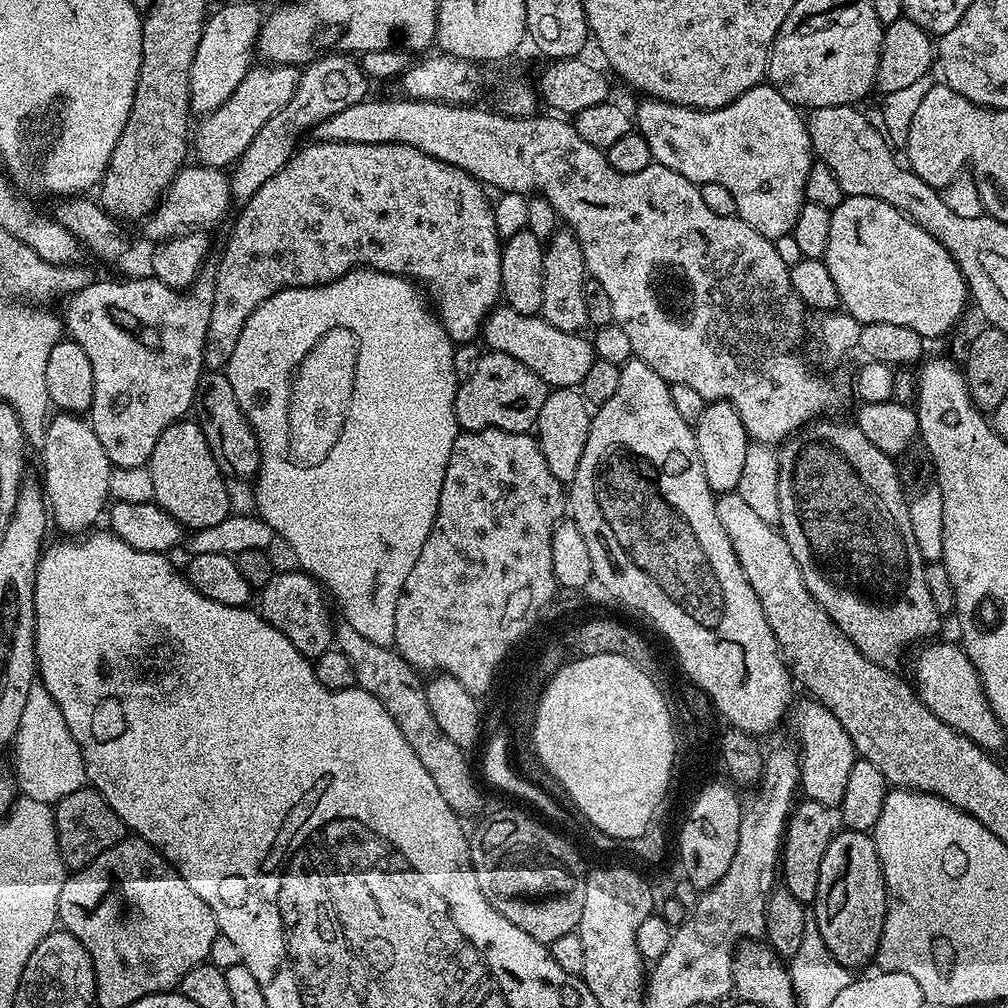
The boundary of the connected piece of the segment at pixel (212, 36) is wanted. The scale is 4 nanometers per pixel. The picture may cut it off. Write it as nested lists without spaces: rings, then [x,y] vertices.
[[[228,4],[207,17],[204,33],[192,63],[192,112],[213,112],[234,90],[253,67],[254,49],[262,27],[262,15],[252,4]]]

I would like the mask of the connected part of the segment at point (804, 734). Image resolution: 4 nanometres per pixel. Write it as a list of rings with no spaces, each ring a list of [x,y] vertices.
[[[808,698],[808,701],[797,710],[796,732],[800,735],[799,787],[803,795],[814,802],[822,802],[827,808],[835,809],[842,802],[842,796],[846,794],[850,766],[854,766],[858,759],[850,734],[842,726],[842,722],[838,722],[836,715],[815,698]]]

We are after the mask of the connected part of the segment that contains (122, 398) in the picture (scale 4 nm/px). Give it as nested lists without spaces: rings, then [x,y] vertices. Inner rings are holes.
[[[205,266],[201,268],[200,273],[196,275],[196,281],[189,288],[183,290],[171,288],[166,282],[159,280],[157,276],[151,274],[145,276],[145,280],[128,280],[125,284],[120,280],[93,279],[84,288],[78,289],[73,295],[67,297],[68,305],[65,306],[64,312],[62,311],[63,327],[66,329],[67,335],[77,344],[80,344],[82,350],[86,350],[86,358],[90,358],[90,370],[94,370],[94,398],[90,409],[90,423],[94,434],[98,434],[98,442],[102,442],[102,450],[106,450],[108,460],[116,468],[142,468],[147,465],[150,454],[154,450],[154,442],[158,442],[158,438],[171,424],[176,423],[177,420],[185,419],[191,413],[188,412],[191,408],[193,411],[198,400],[200,377],[206,368],[204,363],[204,338],[210,322],[210,310],[214,302],[215,267]],[[112,312],[118,319],[128,319],[130,323],[136,324],[136,336],[112,336]]]

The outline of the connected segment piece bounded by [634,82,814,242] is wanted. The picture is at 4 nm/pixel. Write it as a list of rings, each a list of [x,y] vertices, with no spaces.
[[[767,82],[746,90],[746,94],[742,94],[725,108],[687,108],[651,98],[641,101],[636,112],[634,108],[634,124],[649,143],[655,163],[682,174],[682,178],[697,186],[710,182],[726,186],[726,190],[730,190],[730,195],[734,198],[736,215],[754,226],[754,230],[758,230],[758,234],[766,239],[775,242],[778,237],[791,233],[794,222],[798,222],[798,210],[802,210],[806,202],[806,174],[810,174],[810,166],[814,162],[808,125],[801,109],[782,98],[782,94],[778,94],[778,90]]]

